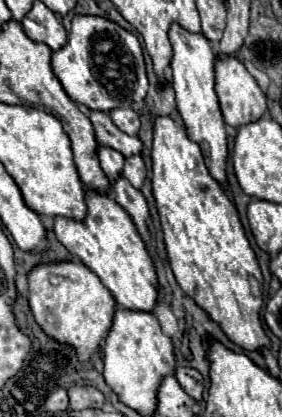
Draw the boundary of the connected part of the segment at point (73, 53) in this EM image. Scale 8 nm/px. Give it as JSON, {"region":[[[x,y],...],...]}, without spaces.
{"region":[[[74,16],[68,44],[52,56],[52,70],[70,100],[88,110],[110,112],[132,102],[142,102],[148,92],[146,64],[138,38],[100,16]]]}

